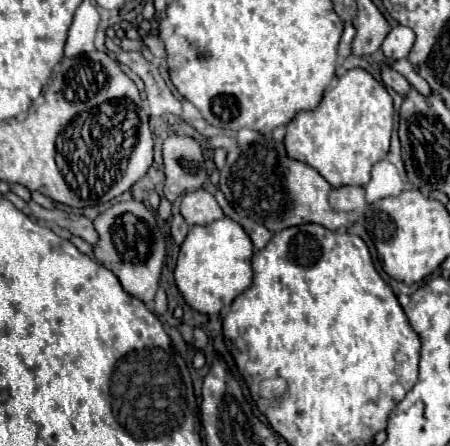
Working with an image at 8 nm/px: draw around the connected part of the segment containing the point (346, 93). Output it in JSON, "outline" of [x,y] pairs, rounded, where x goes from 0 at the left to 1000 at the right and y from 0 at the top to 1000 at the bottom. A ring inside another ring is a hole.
{"outline":[[[804,152],[773,157],[742,197],[720,206],[716,229],[698,247],[658,256],[636,283],[636,341],[716,390],[742,422],[813,417],[822,381],[858,354],[871,296],[871,220],[853,188],[831,179]]]}

